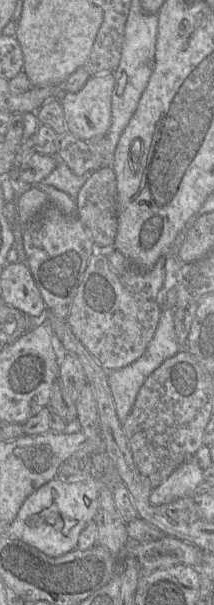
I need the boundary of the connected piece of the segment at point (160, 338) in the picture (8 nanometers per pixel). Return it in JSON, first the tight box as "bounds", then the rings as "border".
{"bounds":[107,309,181,424],"border":[[[168,309],[161,312],[155,334],[147,345],[144,353],[131,364],[107,373],[107,381],[114,401],[116,415],[121,424],[123,424],[129,415],[136,396],[147,377],[165,360],[175,356],[181,349],[176,340],[173,310]]]}

